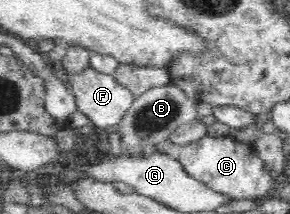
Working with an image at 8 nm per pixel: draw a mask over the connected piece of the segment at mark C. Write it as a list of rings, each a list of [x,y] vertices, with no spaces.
[[[206,135],[196,142],[184,145],[180,150],[178,160],[190,176],[206,183],[206,186],[212,190],[233,195],[233,198],[264,198],[273,185],[272,176],[264,167],[264,161],[258,157],[254,147],[229,135],[220,138]]]

